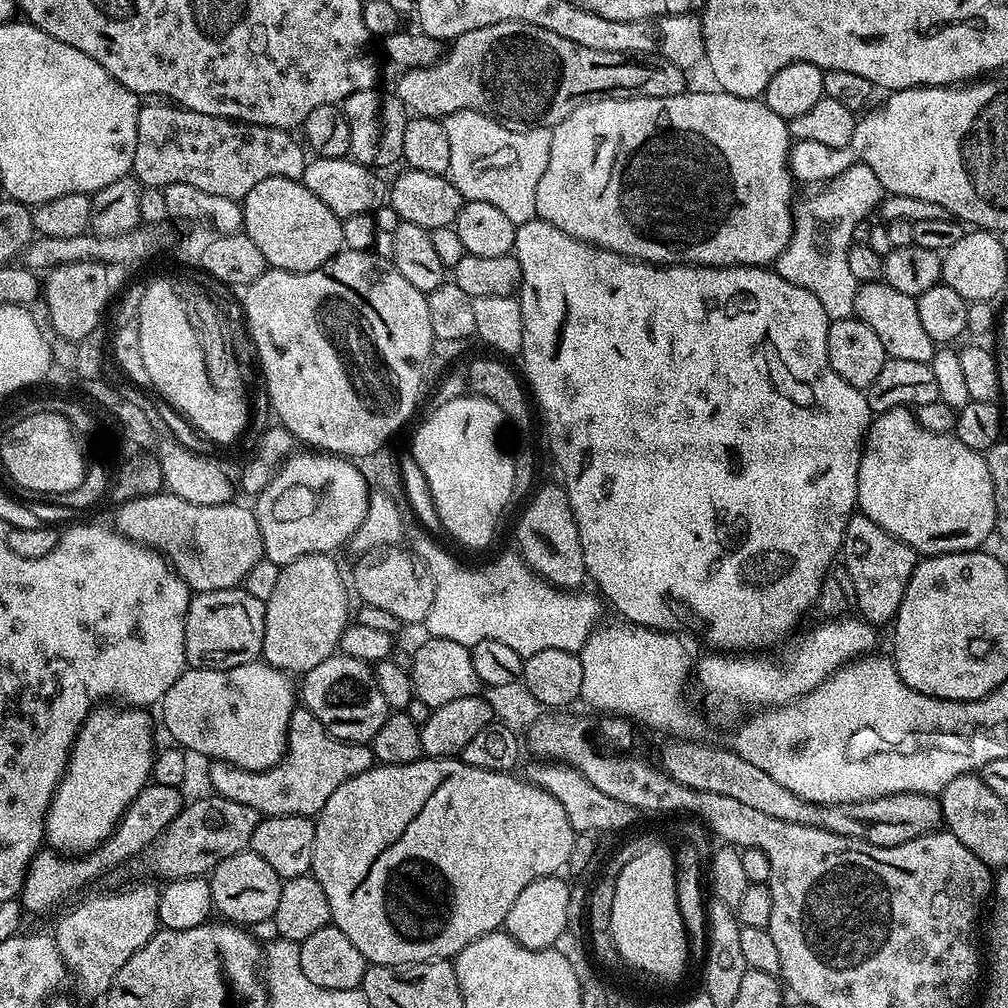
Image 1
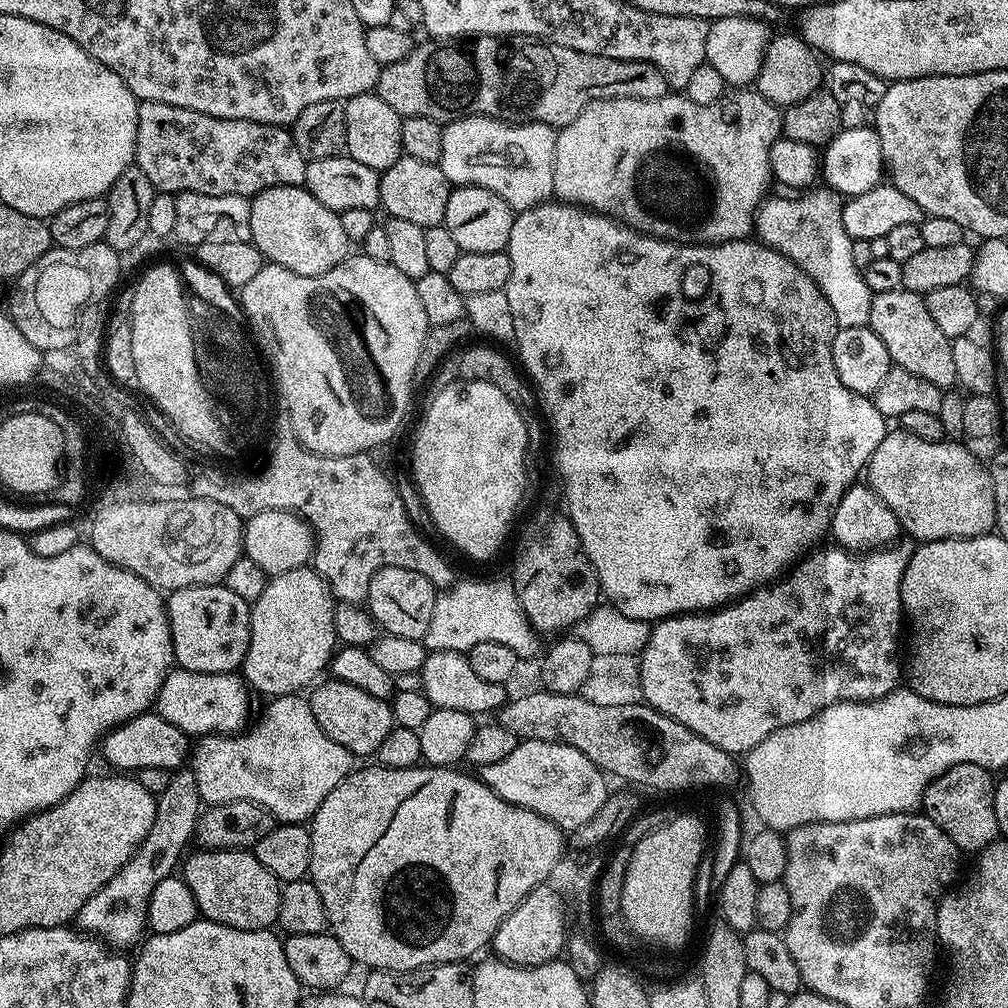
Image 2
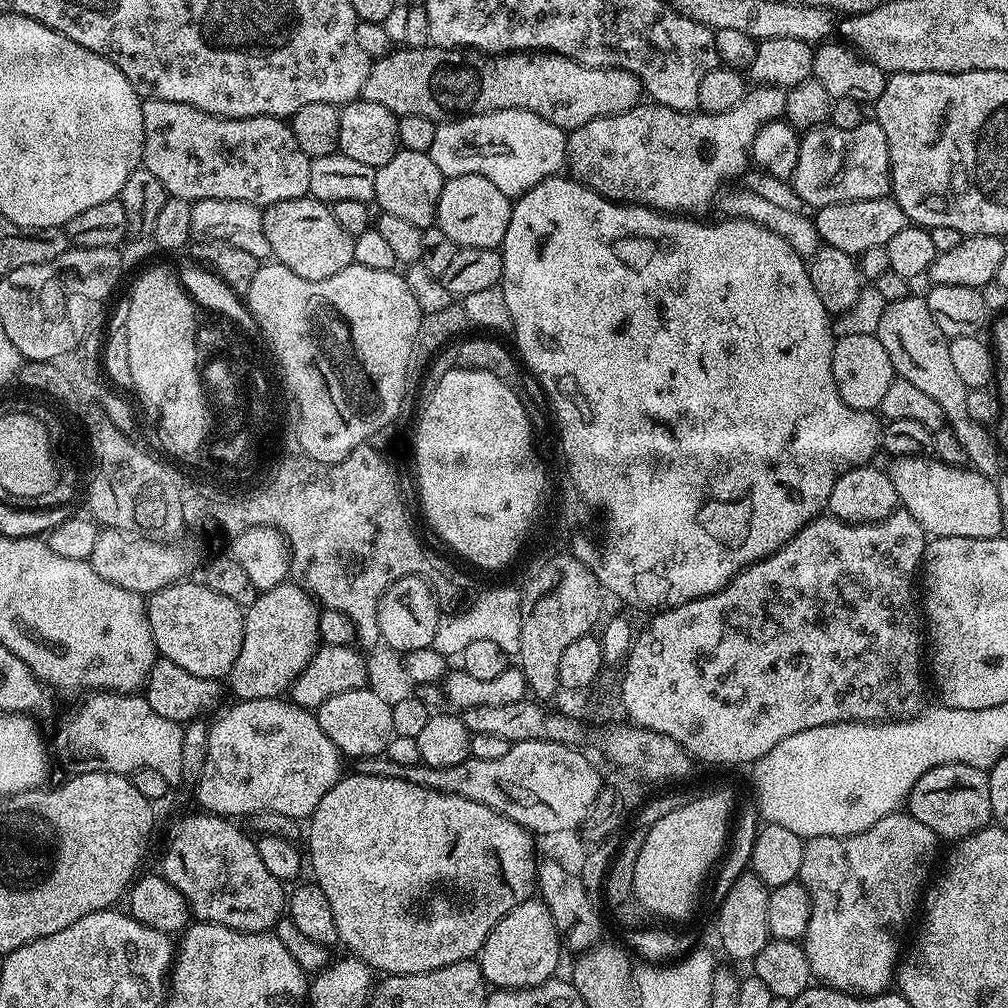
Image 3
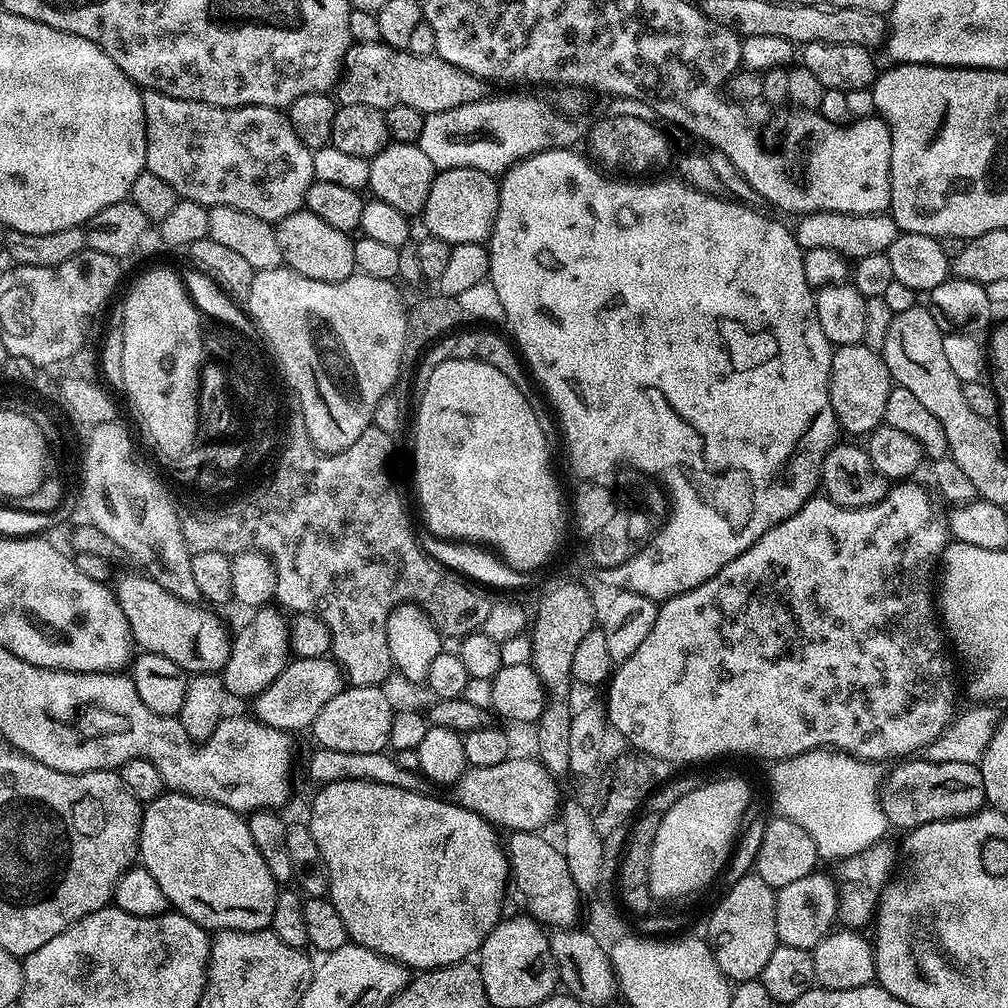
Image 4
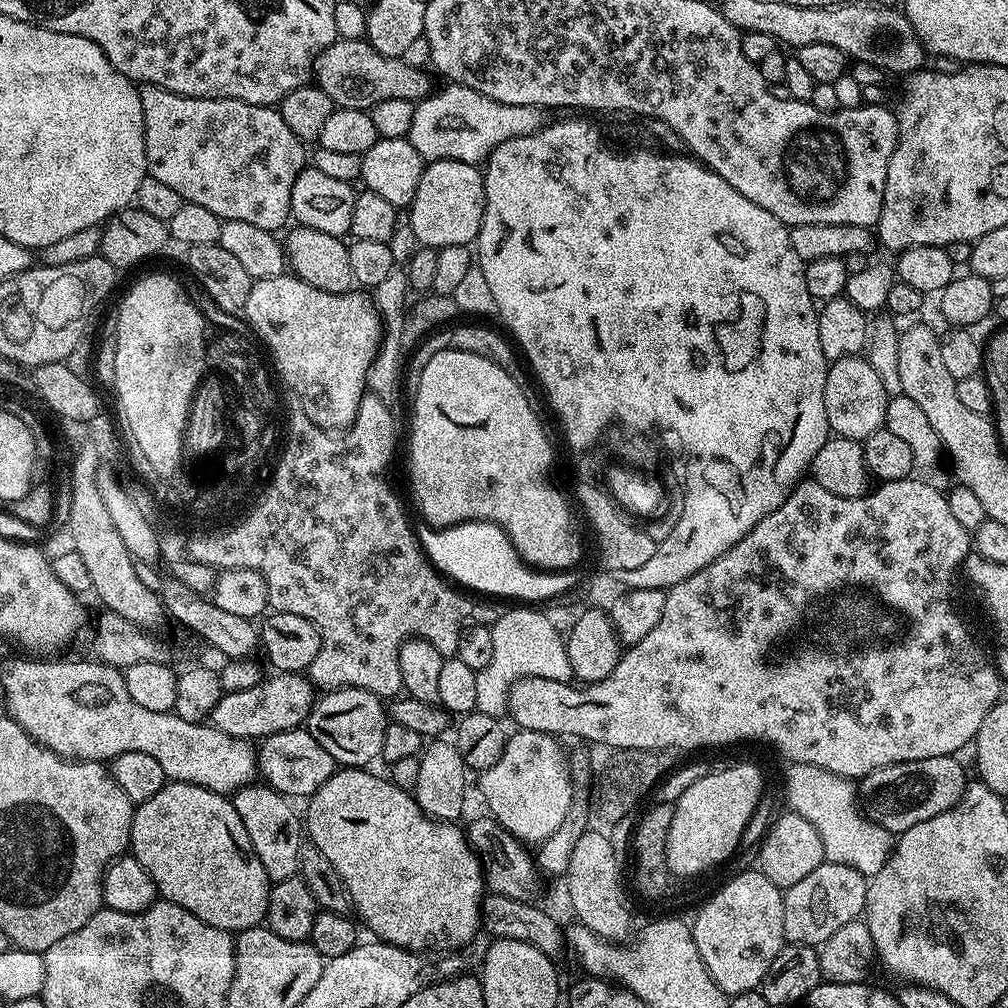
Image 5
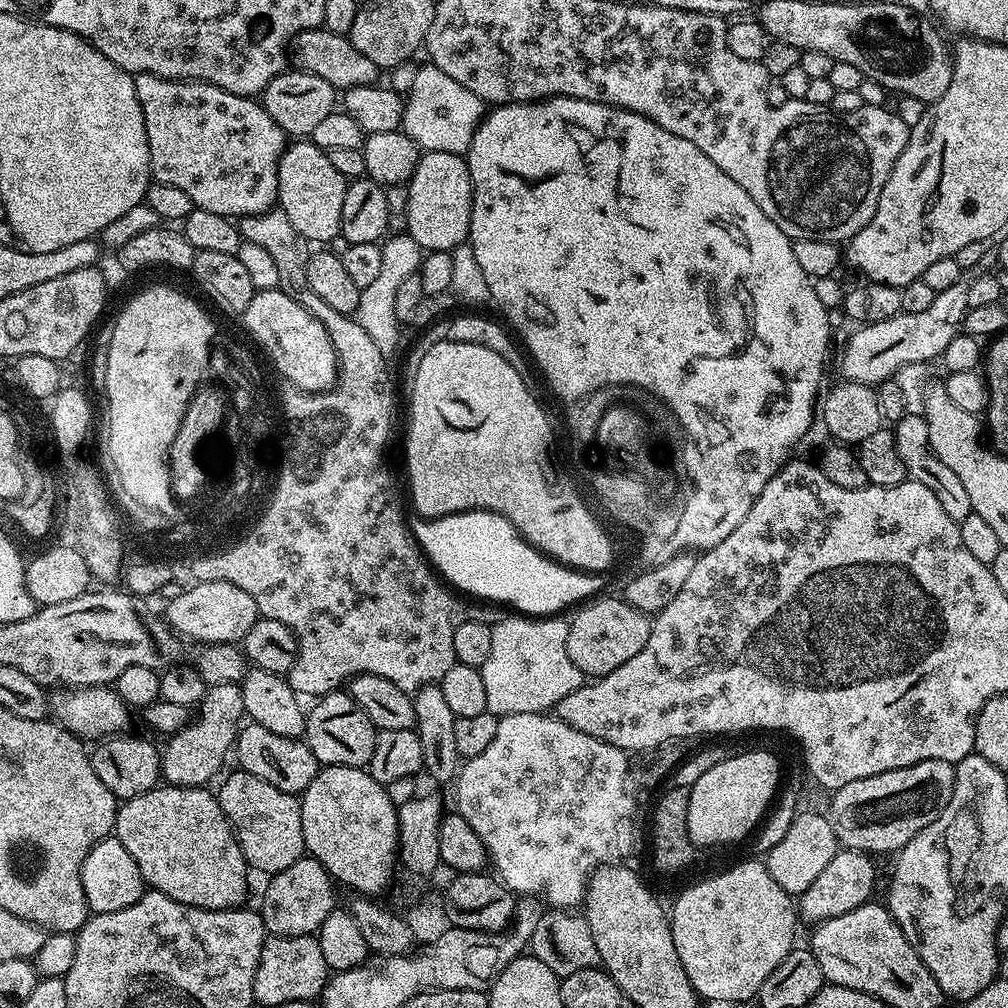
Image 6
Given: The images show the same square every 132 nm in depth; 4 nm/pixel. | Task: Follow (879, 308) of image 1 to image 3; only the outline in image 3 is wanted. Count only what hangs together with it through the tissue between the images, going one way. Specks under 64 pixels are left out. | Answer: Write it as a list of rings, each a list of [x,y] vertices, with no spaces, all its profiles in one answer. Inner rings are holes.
[[[910,294],[898,301],[887,301],[875,335],[878,342],[882,342],[886,354],[890,354],[893,373],[899,379],[918,386],[918,390],[923,390],[929,398],[938,402],[938,406],[942,406],[947,427],[955,433],[958,442],[962,442],[962,450],[966,450],[968,455],[968,464],[983,476],[995,477],[1002,459],[995,435],[985,425],[973,422],[967,413],[966,394],[969,389],[956,372],[950,359],[949,337],[938,330],[938,322],[934,322],[934,314],[930,314],[927,299],[923,295]]]

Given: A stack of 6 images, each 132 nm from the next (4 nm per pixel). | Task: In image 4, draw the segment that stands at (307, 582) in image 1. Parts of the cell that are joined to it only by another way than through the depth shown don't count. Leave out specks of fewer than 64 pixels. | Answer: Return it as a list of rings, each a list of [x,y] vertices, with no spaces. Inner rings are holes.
[[[265,606],[255,609],[248,620],[248,625],[232,636],[232,649],[226,666],[222,669],[224,691],[229,697],[248,696],[255,698],[259,692],[266,690],[290,659],[288,634],[289,621],[284,620],[285,613],[276,606]]]

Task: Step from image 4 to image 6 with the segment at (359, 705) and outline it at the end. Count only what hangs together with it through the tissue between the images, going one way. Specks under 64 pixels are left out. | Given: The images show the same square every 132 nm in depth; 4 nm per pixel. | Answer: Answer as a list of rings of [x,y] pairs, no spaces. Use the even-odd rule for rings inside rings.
[[[337,690],[319,697],[306,712],[303,739],[321,766],[337,764],[351,768],[364,768],[374,754],[377,728],[349,696],[347,691]]]

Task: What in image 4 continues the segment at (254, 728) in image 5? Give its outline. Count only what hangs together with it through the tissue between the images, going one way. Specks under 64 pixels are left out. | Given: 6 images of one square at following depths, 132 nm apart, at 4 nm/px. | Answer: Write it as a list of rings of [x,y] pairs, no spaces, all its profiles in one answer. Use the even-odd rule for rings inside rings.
[[[328,656],[322,658],[292,658],[288,665],[254,698],[254,715],[264,724],[274,726],[278,730],[289,734],[297,734],[303,730],[311,729],[312,724],[322,711],[322,706],[330,702],[338,693],[344,691],[346,677],[340,665]]]

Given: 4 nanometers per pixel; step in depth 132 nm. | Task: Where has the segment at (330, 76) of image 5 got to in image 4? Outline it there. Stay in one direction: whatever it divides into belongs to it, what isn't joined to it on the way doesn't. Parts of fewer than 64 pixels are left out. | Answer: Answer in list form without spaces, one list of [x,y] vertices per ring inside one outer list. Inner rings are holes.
[[[383,42],[353,43],[344,59],[334,96],[346,106],[370,106],[381,110],[394,106],[414,106],[414,110],[427,114],[454,110],[458,106],[483,100],[486,96],[484,87],[486,84],[481,77],[435,54],[419,56],[402,48],[391,48]]]

